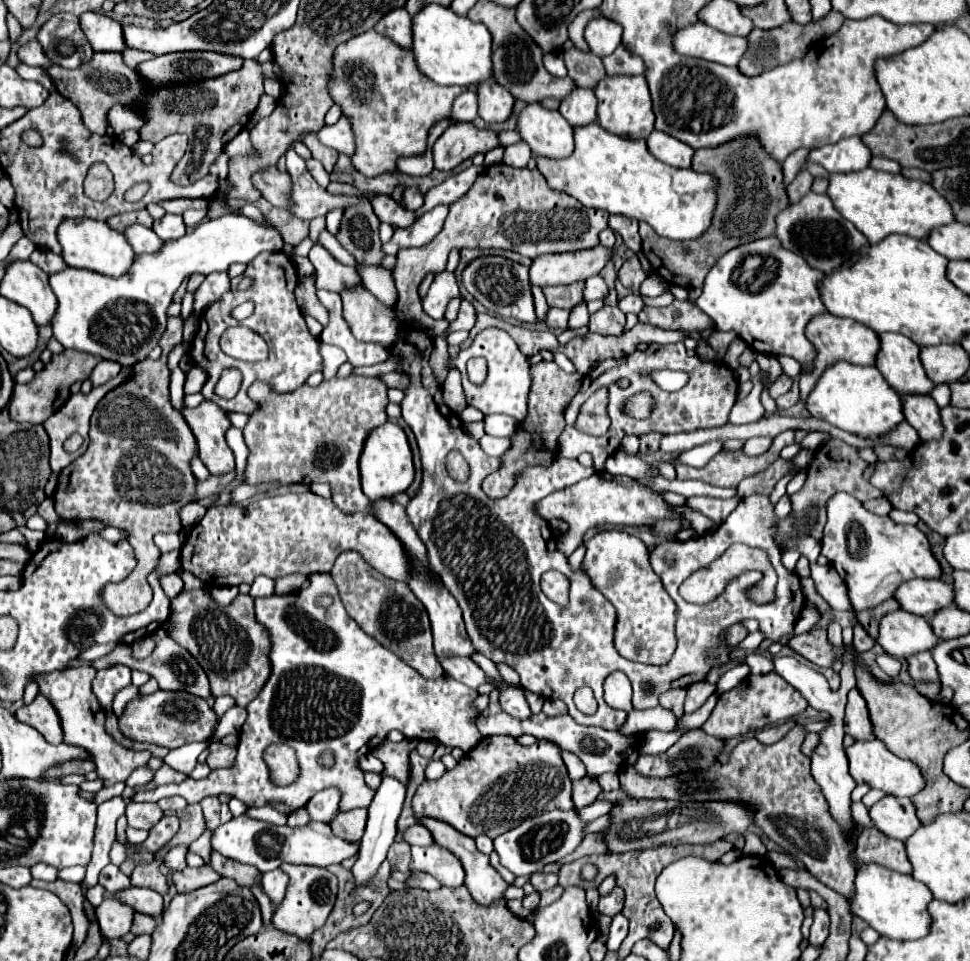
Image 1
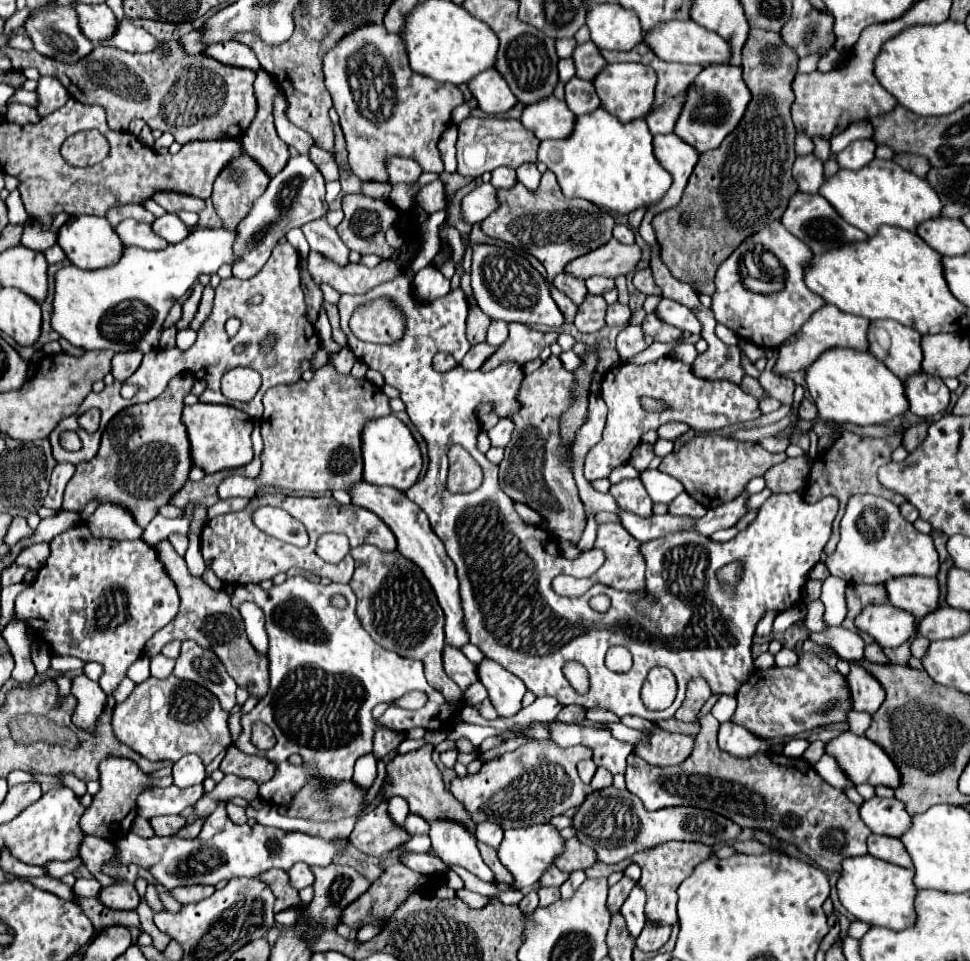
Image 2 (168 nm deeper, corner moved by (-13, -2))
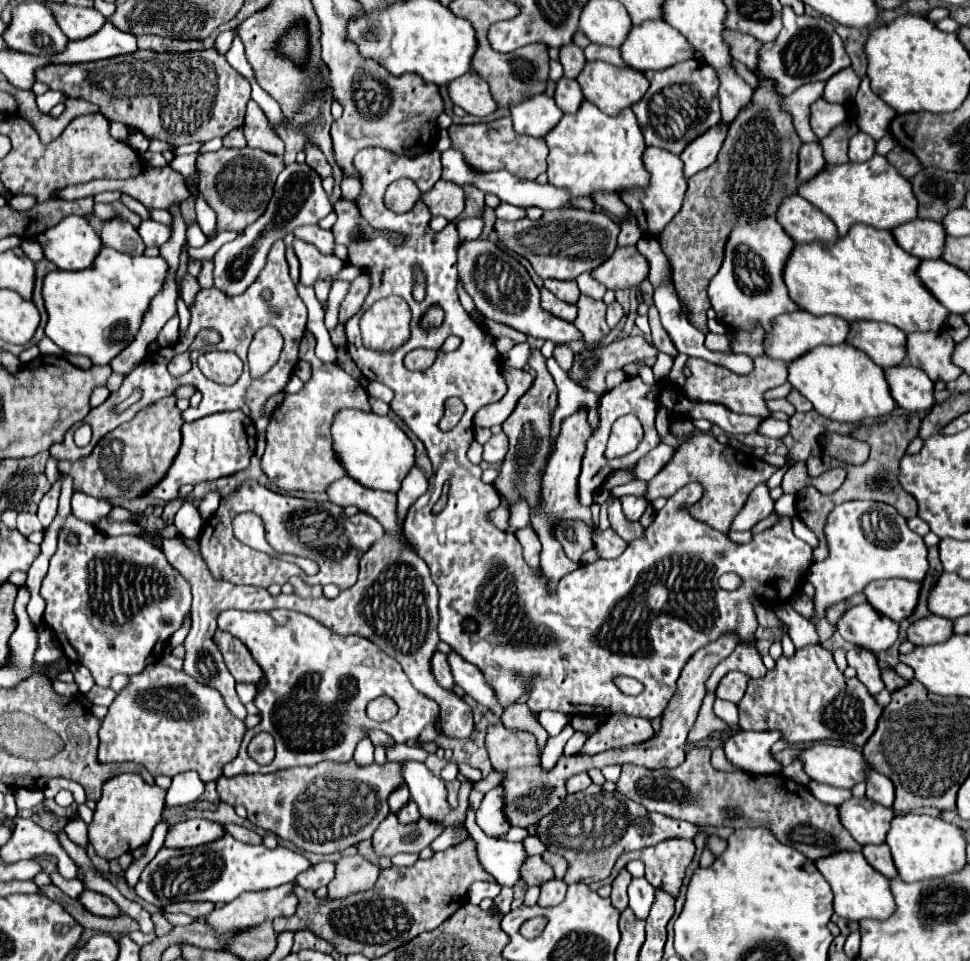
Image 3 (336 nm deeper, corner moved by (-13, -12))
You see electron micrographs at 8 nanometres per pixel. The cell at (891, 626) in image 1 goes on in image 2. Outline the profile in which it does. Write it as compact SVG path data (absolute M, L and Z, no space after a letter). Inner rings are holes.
M889 603L865 607L855 625L869 633L881 647L899 647L917 635L915 617Z

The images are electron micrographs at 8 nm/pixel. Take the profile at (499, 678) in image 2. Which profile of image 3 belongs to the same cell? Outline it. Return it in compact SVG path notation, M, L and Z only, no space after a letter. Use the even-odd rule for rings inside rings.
M451 651L447 655L447 661L449 661L451 673L455 677L455 683L459 687L463 687L463 691L467 695L471 695L475 701L479 701L481 705L487 705L497 717L501 717L503 707L497 703L497 697L495 697L493 689L485 683L481 671L475 665L463 661L463 657L459 657L455 651Z

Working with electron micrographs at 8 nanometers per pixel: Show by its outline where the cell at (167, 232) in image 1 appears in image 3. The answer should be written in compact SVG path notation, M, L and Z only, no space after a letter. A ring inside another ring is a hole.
M145 219L145 221L141 221L141 225L137 227L137 233L141 235L141 239L143 239L143 243L147 245L147 247L151 247L151 245L163 245L167 239L169 239L169 227L167 225L163 225L163 223L157 223L157 221L151 221L151 219Z

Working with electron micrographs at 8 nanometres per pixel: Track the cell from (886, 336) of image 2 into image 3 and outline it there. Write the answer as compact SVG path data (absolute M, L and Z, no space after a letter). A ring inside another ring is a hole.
M851 321L849 325L851 337L847 337L847 343L865 351L879 367L887 369L905 363L907 337L901 329L875 321Z

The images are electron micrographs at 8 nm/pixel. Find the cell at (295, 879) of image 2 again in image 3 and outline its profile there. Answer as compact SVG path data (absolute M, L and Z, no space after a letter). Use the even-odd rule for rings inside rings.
M321 861L321 863L311 865L311 869L299 873L297 883L299 883L301 887L305 887L305 889L317 891L319 887L327 885L329 881L333 881L333 877L335 877L335 863Z

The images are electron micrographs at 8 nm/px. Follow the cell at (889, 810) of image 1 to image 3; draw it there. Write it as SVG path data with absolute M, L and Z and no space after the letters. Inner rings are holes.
M851 797L839 807L839 819L845 829L853 835L859 845L867 843L883 843L887 829L891 825L893 811L863 797Z

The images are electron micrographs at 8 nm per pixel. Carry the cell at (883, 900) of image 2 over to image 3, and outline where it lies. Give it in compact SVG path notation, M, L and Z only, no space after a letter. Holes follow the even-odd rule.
M843 851L833 853L831 857L821 857L815 861L819 873L827 879L835 895L835 913L845 919L861 921L865 917L871 919L887 919L895 911L893 893L889 891L889 879L875 871L859 851Z

